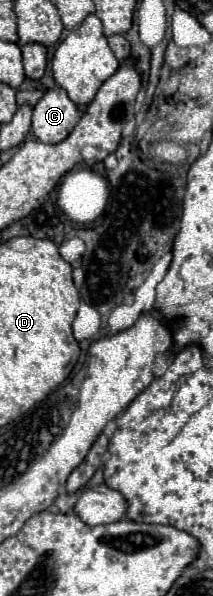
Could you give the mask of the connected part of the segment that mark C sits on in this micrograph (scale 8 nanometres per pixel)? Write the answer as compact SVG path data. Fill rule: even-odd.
M62 87L50 89L36 105L32 115L32 133L42 143L60 143L80 121L78 107L68 99Z

